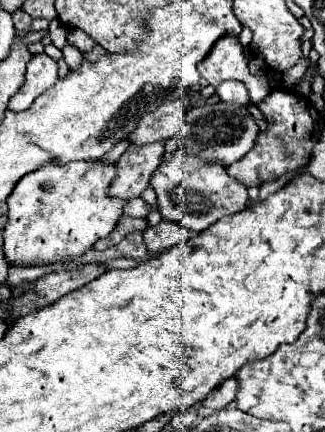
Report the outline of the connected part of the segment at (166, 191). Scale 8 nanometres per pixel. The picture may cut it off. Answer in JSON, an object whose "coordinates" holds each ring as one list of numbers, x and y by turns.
{"coordinates":[[181,147,173,155,161,157,161,165,151,175,149,185,157,193,163,219,177,221,193,233,205,231,221,217,243,211,247,203,247,187,243,183,237,183,237,179,229,177,225,165,205,163,203,159,197,159,197,155,185,155]]}

